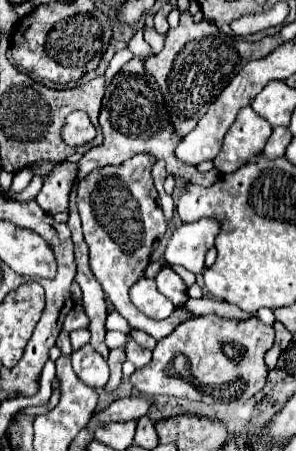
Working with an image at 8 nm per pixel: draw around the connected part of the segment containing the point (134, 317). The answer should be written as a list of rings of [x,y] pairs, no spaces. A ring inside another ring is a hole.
[[[135,154],[119,166],[93,170],[79,182],[77,208],[83,224],[83,236],[89,246],[89,266],[93,276],[103,286],[115,310],[127,318],[131,328],[139,328],[151,334],[155,340],[161,340],[171,334],[177,324],[191,316],[183,310],[175,310],[165,320],[153,320],[141,314],[129,300],[129,286],[133,286],[143,276],[153,250],[167,230],[167,220],[151,178],[151,168],[155,162],[155,156],[151,154]]]

